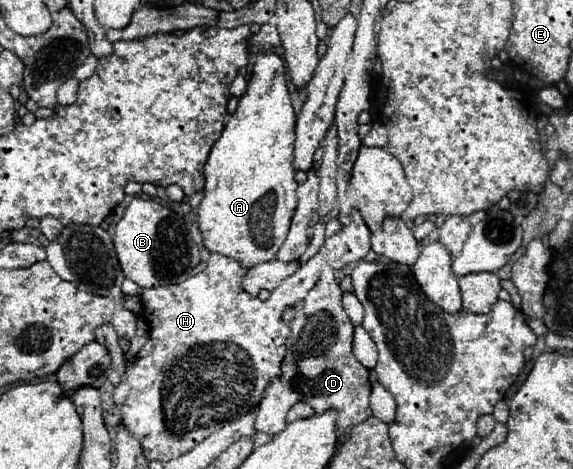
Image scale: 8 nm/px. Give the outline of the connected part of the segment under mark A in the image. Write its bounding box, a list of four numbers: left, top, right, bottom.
[197,52,297,268]

